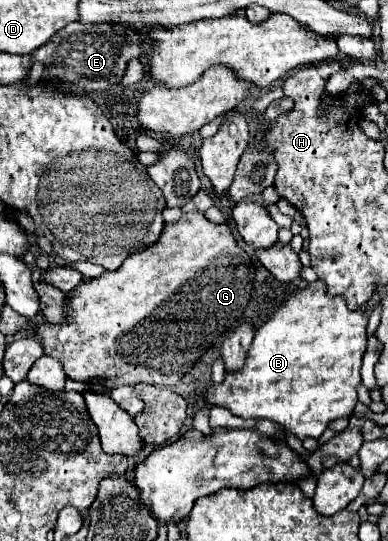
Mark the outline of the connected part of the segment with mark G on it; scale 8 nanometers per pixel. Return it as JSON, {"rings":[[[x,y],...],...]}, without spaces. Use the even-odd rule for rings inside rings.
{"rings":[[[186,212],[182,214],[182,218],[174,224],[166,224],[158,242],[154,242],[152,246],[130,254],[122,266],[114,272],[104,272],[100,278],[92,278],[90,282],[82,282],[78,284],[78,288],[74,288],[72,292],[66,294],[66,322],[64,324],[36,324],[28,328],[28,334],[38,334],[42,340],[42,350],[46,356],[58,358],[64,368],[66,368],[66,376],[78,382],[86,382],[86,384],[102,384],[106,388],[118,388],[124,384],[138,384],[138,382],[146,382],[146,384],[154,384],[154,386],[168,386],[168,388],[176,388],[182,378],[192,370],[192,386],[206,386],[206,382],[210,380],[210,368],[212,368],[212,360],[216,350],[222,346],[222,340],[226,340],[226,336],[240,324],[244,308],[250,300],[254,288],[254,266],[250,262],[250,258],[240,250],[240,246],[236,244],[232,232],[228,230],[226,224],[212,224],[210,220],[204,218],[202,212]]]}

